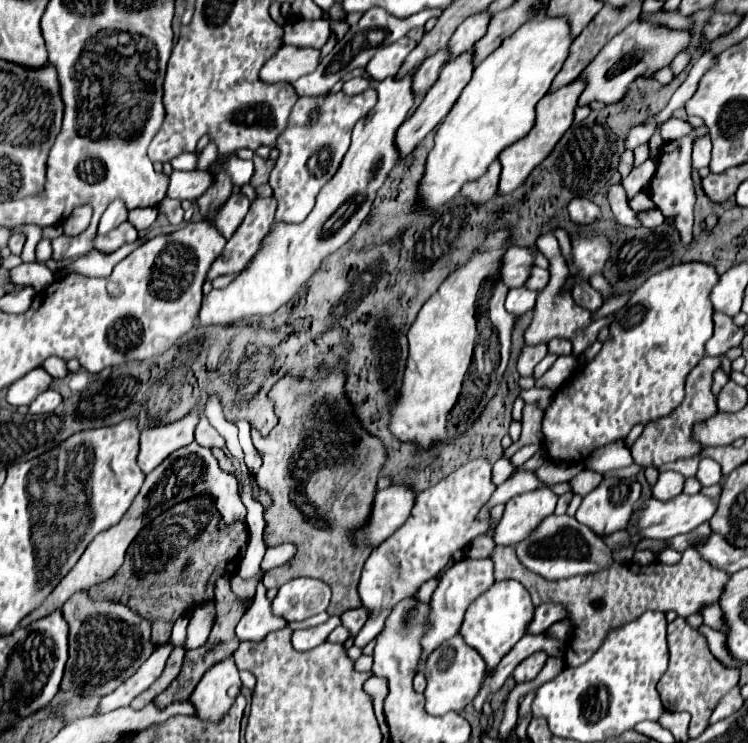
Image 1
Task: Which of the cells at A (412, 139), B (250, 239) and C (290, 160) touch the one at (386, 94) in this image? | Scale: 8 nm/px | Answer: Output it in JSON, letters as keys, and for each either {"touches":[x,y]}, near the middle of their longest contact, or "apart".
{"A":{"touches":[396,134]},"B":{"touches":[265,235]},"C":{"touches":[336,170]}}

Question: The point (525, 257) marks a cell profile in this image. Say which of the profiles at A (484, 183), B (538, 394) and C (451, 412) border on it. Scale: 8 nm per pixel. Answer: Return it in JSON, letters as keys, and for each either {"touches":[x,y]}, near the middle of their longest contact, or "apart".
{"A":"apart","B":"apart","C":{"touches":[500,266]}}

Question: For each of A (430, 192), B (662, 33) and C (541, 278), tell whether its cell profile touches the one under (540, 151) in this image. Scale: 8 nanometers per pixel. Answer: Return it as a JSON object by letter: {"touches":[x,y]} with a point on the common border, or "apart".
{"A":{"touches":[530,128]},"B":{"touches":[583,89]},"C":"apart"}

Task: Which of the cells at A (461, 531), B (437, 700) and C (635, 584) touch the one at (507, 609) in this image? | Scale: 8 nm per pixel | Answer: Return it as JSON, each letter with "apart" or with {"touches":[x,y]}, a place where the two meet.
{"A":"apart","B":{"touches":[475,650]},"C":{"touches":[523,586]}}

